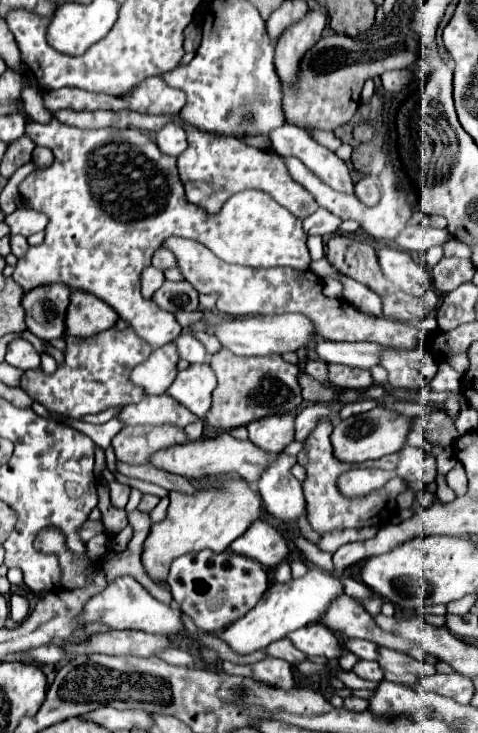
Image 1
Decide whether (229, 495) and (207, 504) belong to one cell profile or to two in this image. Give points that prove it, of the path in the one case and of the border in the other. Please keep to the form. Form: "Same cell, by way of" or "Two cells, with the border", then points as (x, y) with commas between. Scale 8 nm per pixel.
Same cell, by way of (215, 494)

